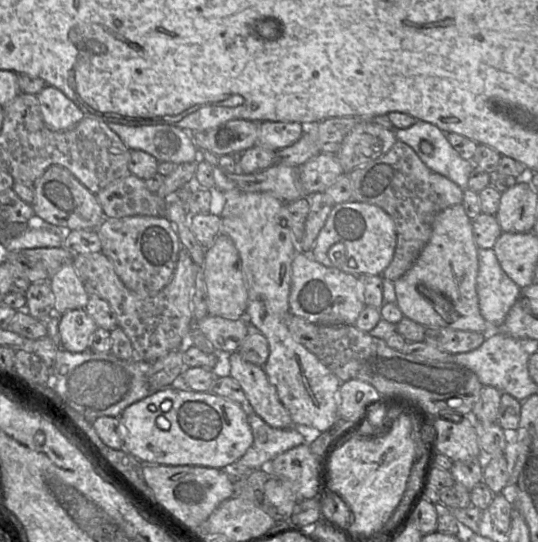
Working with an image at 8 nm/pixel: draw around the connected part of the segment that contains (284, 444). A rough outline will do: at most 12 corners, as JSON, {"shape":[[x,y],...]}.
{"shape":[[248,406],[253,443],[221,469],[232,479],[305,443],[295,425],[272,427]]}

